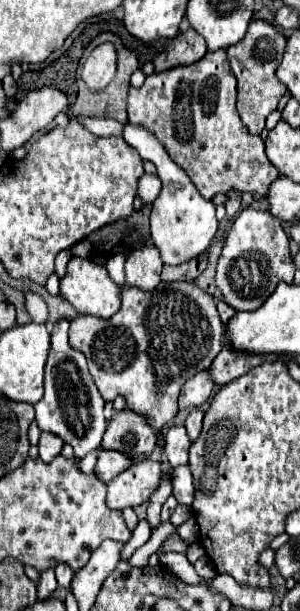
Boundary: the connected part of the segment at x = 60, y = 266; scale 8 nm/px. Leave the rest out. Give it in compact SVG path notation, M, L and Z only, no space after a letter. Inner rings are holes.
M63 250L57 254L57 260L55 260L55 274L57 276L65 276L65 270L67 270L67 262L71 260L71 252L69 250Z

